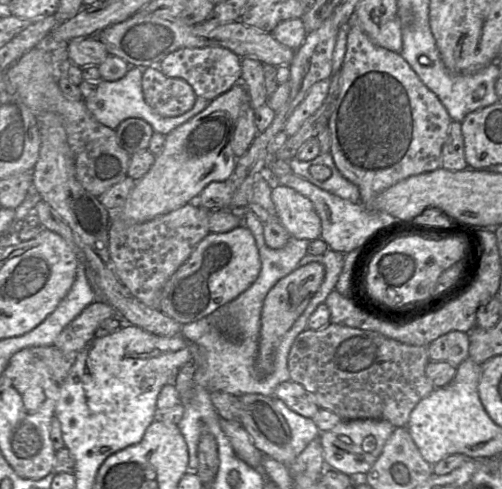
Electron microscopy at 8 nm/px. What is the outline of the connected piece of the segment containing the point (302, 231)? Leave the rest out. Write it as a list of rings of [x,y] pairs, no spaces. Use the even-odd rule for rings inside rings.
[[[274,183],[271,188],[277,219],[289,235],[309,241],[320,238],[321,220],[313,203],[293,188]]]

